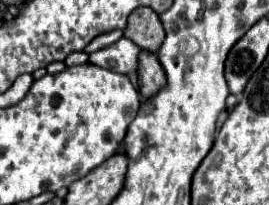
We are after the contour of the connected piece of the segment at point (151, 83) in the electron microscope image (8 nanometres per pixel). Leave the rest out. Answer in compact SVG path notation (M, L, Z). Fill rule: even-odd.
M142 51L140 69L138 69L138 85L144 99L154 97L156 91L166 87L166 73L154 53Z

